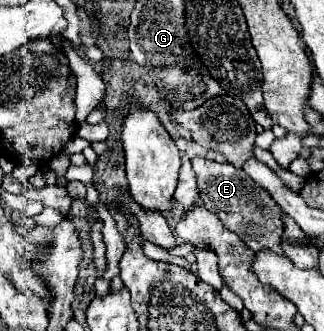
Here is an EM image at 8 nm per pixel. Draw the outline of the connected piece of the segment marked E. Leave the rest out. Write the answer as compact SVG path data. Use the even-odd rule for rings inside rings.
M205 156L193 158L193 172L199 186L199 202L211 210L227 230L235 232L253 252L271 248L279 254L281 250L281 234L283 234L283 220L277 202L263 190L263 186L251 182L251 176L245 170L235 168L233 164L219 164L207 160Z

